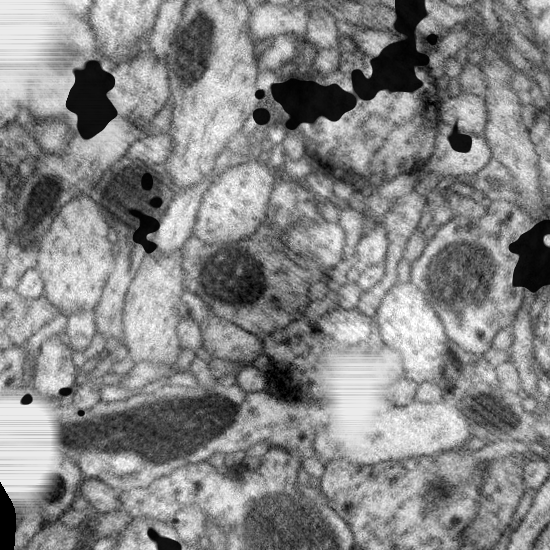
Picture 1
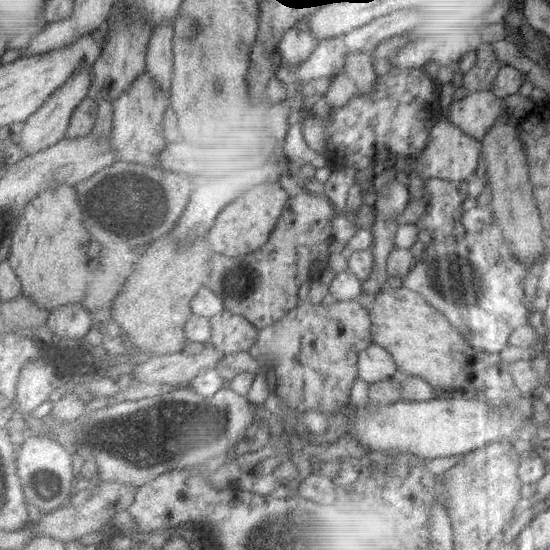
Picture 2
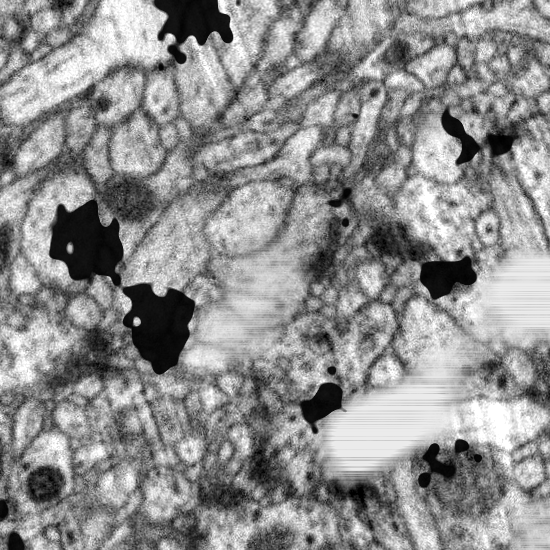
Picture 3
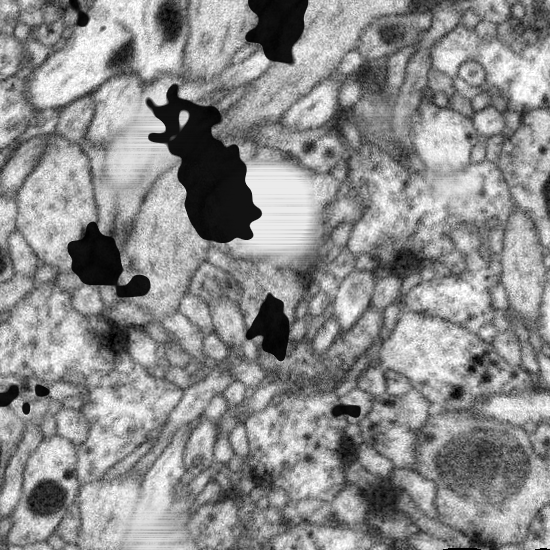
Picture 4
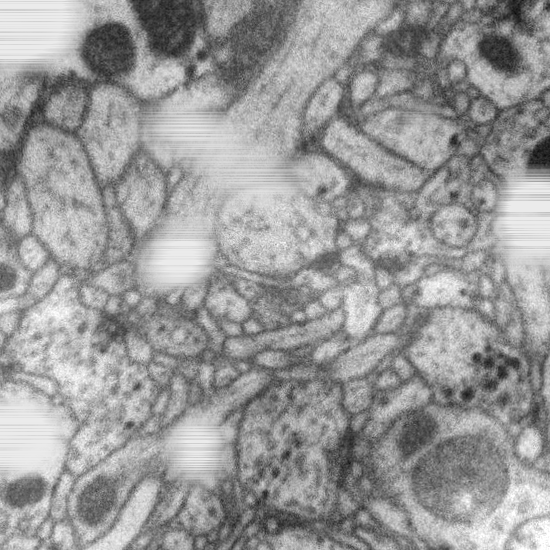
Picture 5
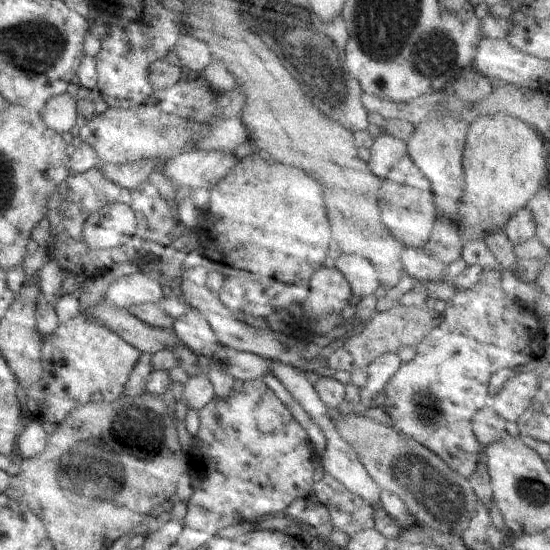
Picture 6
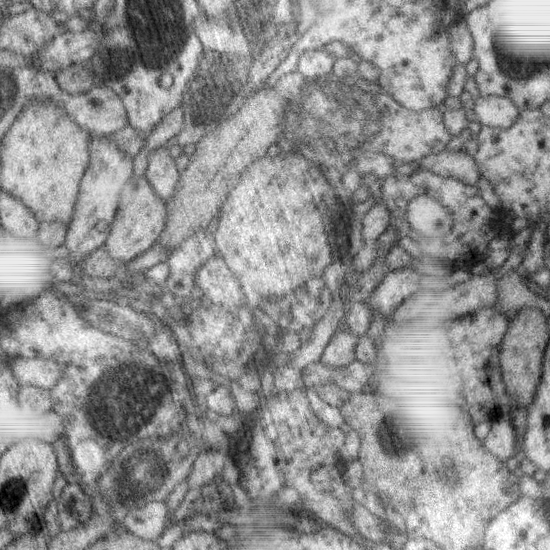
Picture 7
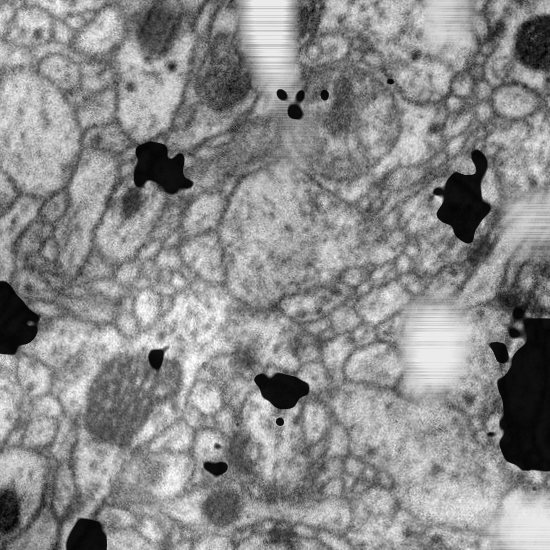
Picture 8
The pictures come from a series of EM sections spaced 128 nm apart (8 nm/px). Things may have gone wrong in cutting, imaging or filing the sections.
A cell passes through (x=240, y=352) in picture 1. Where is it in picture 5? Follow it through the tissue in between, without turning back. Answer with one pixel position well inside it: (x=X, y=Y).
(x=226, y=302)

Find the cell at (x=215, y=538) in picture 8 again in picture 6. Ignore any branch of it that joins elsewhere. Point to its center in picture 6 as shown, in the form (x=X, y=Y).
(x=361, y=547)

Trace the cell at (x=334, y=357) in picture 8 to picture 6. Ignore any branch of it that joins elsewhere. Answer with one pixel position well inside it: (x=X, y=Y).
(x=193, y=331)

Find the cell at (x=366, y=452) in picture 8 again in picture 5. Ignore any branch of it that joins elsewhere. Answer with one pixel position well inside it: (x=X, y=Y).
(x=455, y=470)

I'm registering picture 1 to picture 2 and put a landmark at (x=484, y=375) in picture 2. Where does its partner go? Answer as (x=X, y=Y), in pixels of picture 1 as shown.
(x=476, y=372)

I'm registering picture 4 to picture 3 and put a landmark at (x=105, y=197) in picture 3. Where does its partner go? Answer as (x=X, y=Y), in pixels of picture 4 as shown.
(x=99, y=191)

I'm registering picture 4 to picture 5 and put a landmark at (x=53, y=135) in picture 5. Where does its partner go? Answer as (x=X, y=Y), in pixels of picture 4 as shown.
(x=56, y=134)

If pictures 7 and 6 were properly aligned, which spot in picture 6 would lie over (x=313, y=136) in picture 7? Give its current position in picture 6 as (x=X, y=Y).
(x=230, y=140)

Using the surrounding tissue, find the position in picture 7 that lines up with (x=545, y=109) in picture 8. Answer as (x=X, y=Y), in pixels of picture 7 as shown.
(x=534, y=116)

